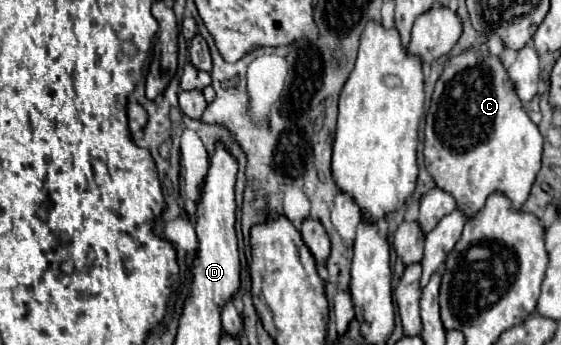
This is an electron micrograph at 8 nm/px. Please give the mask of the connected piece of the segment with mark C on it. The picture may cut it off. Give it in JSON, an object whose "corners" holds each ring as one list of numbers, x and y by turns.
{"corners":[[477,44,461,52,459,56,451,56,443,72,435,84,433,96,431,96,431,106,427,112,427,124,425,124,425,166,429,174,435,178,435,184,449,194,453,194,457,208,451,214,443,216,437,226,425,236,425,254,423,254,423,278,421,286,425,286,431,278,433,272,437,272,447,254,455,247,455,242,459,240,467,216,475,216,477,210,483,208,487,196,491,192,503,192,511,198,515,208,521,208,523,202,529,196,529,190,535,182,535,176,541,168,541,152,543,152,543,136,537,128,537,124,531,122,531,118,525,112,523,102,519,100,513,82,509,80,507,70,503,68,499,56,493,56,487,48,487,44]]}

